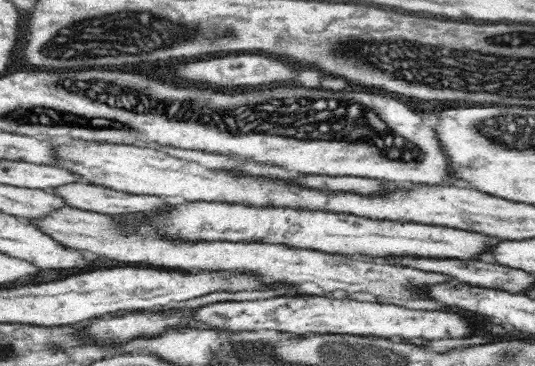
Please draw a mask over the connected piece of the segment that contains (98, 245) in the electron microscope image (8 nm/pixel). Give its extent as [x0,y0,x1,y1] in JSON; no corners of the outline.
[21,206,459,303]

